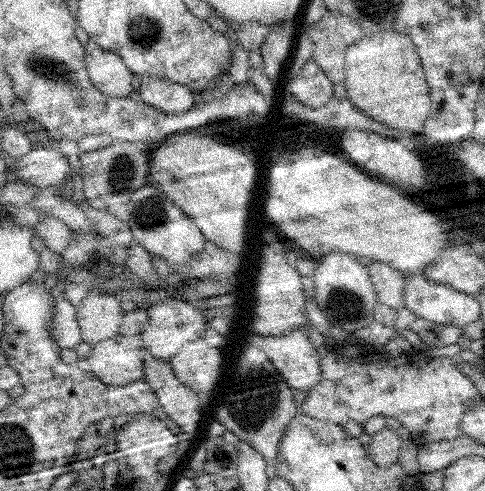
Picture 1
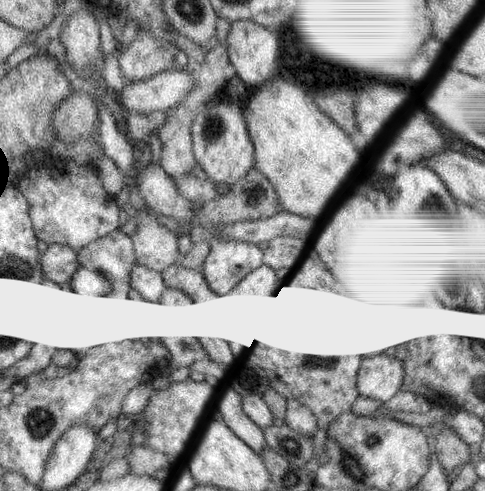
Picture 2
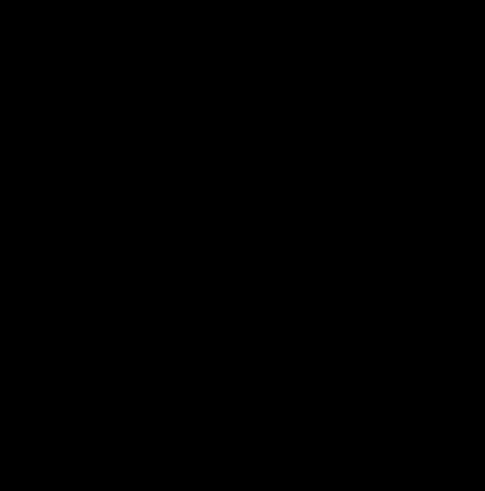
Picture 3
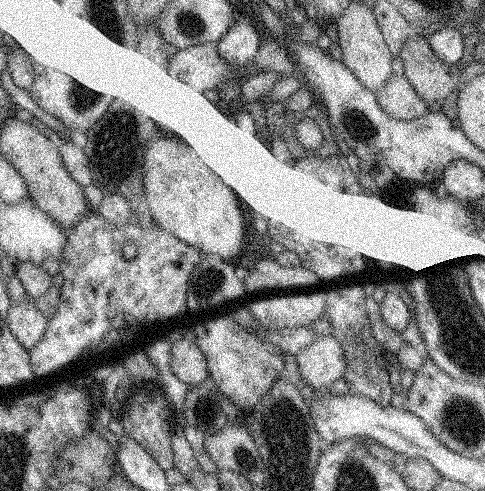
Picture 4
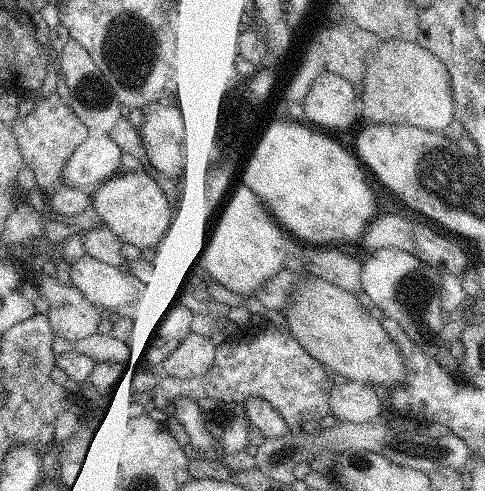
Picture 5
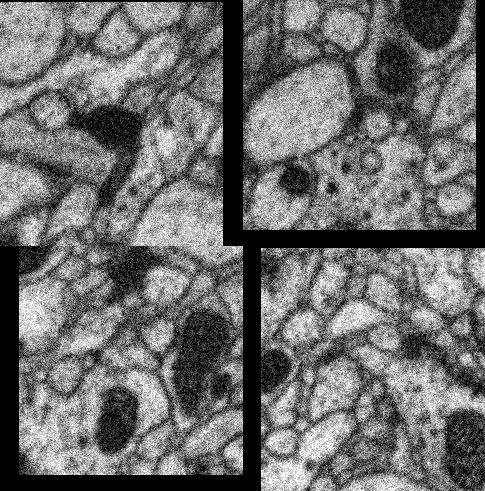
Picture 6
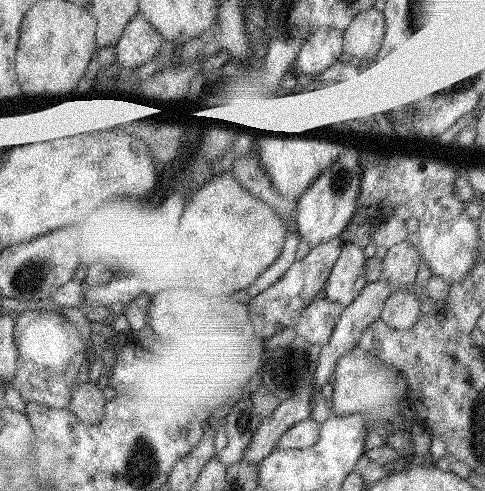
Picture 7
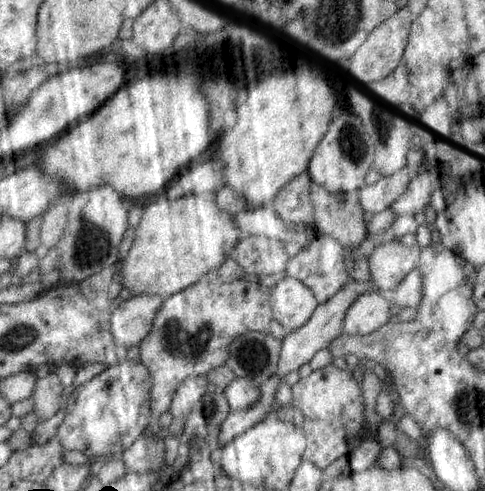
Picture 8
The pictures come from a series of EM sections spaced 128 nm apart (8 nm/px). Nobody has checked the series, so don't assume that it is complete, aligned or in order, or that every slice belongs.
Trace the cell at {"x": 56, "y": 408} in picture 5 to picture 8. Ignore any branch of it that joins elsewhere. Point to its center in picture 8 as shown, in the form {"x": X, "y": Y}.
{"x": 437, "y": 386}

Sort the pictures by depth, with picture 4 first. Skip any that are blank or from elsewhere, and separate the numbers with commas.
4, 6, 7, 1, 8, 2, 5

